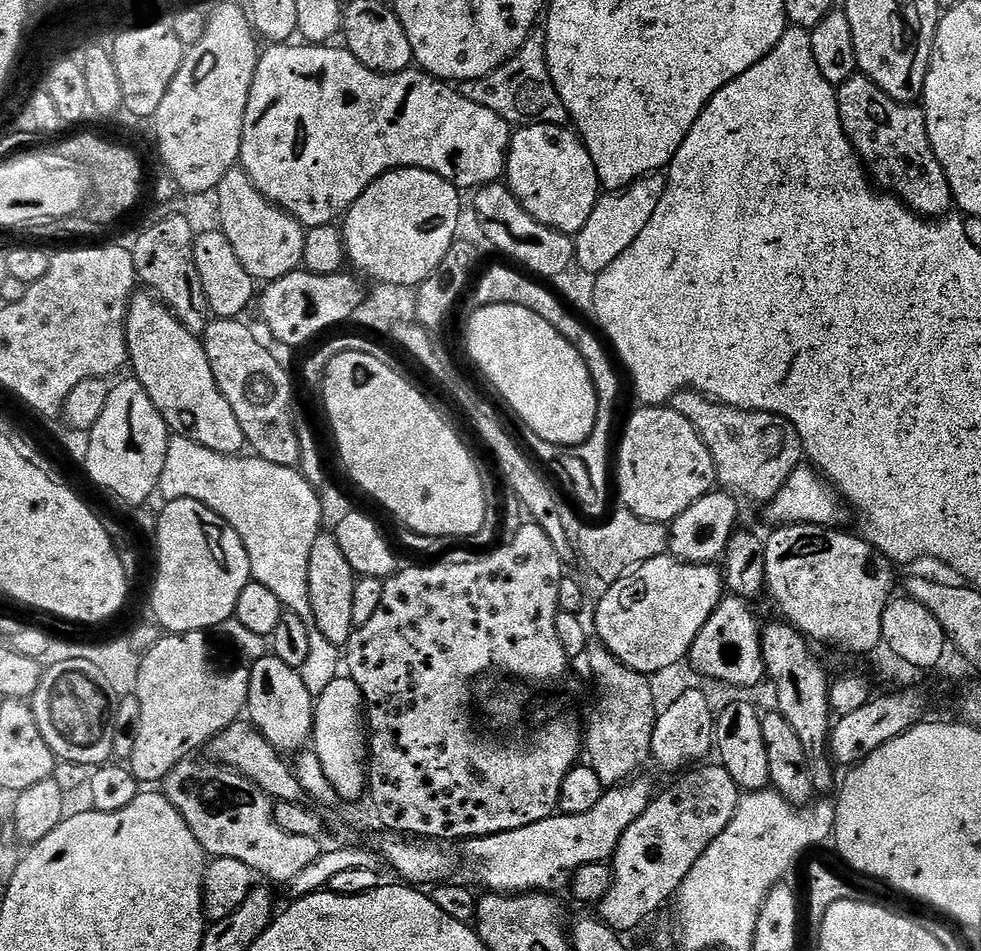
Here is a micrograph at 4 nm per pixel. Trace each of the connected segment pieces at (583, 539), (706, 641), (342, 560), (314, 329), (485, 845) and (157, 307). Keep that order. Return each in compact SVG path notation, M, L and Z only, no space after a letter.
M620 510L617 516L610 517L605 524L585 522L579 515L576 516L567 517L566 530L572 537L579 559L584 559L585 566L598 579L604 580L605 585L613 584L616 580L625 580L628 576L639 573L644 564L650 562L650 558L658 558L668 552L670 532L663 524L643 520L627 510Z
M731 594L725 595L724 599L721 600L719 606L714 610L714 614L710 614L710 618L706 622L706 626L702 626L702 630L698 634L698 638L694 638L692 643L692 649L688 651L686 657L687 663L692 663L692 668L700 676L705 676L708 680L717 680L720 684L733 684L736 688L752 688L756 683L759 682L760 676L762 680L762 657L760 655L760 632L758 631L758 624L756 628L756 616L752 613L753 605L747 600L743 600L741 596L734 596Z
M321 534L320 537L318 537L318 539L314 542L313 548L310 550L310 564L308 566L308 590L310 592L310 606L312 607L311 623L314 625L315 631L321 632L321 634L324 635L324 637L328 639L331 644L337 646L347 645L349 638L352 636L354 631L354 623L352 624L352 619L355 618L356 612L358 612L358 606L354 602L352 591L354 590L357 579L358 577L356 571L354 571L354 569L350 566L350 562L346 562L346 556L342 554L342 550L338 550L338 542L336 541L335 535Z
M297 270L265 283L258 296L259 319L270 330L273 341L288 348L300 348L307 340L322 335L327 328L355 317L364 304L366 288L355 280L355 275L347 276L346 273L341 270L334 274L314 274Z
M633 778L623 784L609 787L604 797L590 810L569 816L557 814L534 826L522 826L522 830L499 832L489 836L474 836L463 841L464 856L476 864L480 876L496 894L541 894L559 893L559 888L567 889L569 879L577 868L588 863L611 861L618 842L626 830L642 814L654 799L654 791L641 778Z
M144 290L137 291L128 301L124 333L131 375L150 394L150 402L167 422L169 433L184 436L218 454L241 455L246 448L242 426L238 426L230 402L222 398L222 390L214 382L203 339L189 332L164 301Z

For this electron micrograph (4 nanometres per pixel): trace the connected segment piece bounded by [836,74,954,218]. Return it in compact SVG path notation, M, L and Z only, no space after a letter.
M863 74L852 75L844 84L839 85L836 97L844 133L855 148L860 163L864 165L869 177L881 189L899 196L900 201L921 218L943 218L949 215L954 208L950 182L934 154L932 143L928 140L923 107L916 104L899 104Z

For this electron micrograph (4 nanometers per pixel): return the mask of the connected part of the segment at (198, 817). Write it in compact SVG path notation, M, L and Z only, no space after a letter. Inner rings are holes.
M200 758L186 759L168 773L162 791L185 818L209 857L238 858L238 862L246 862L257 877L265 876L273 880L268 882L280 886L287 886L302 866L310 866L310 862L318 858L321 841L286 834L286 830L276 824L273 801L253 780L217 761L196 759ZM228 796L236 797L228 804Z

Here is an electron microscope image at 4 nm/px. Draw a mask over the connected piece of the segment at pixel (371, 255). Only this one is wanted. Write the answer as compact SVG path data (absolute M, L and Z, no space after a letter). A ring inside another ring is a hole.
M397 168L394 172L388 172L384 176L376 179L371 186L358 198L358 202L354 202L352 209L348 211L348 215L343 217L342 231L344 234L344 247L346 249L347 259L350 264L357 268L357 273L365 272L372 279L372 282L381 284L411 284L419 286L428 276L434 274L439 268L451 246L458 239L456 231L460 228L460 196L461 189L455 188L450 182L446 182L438 174L427 172L421 168Z

